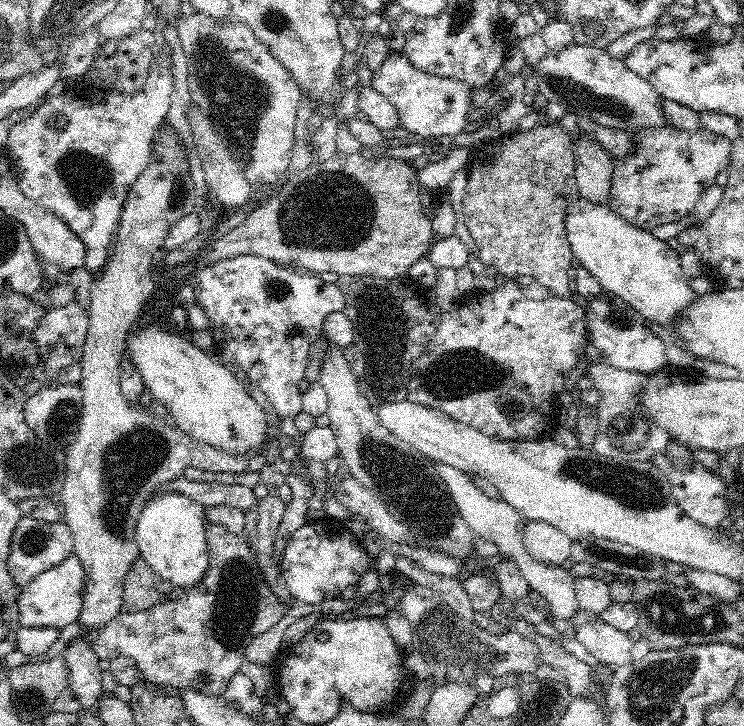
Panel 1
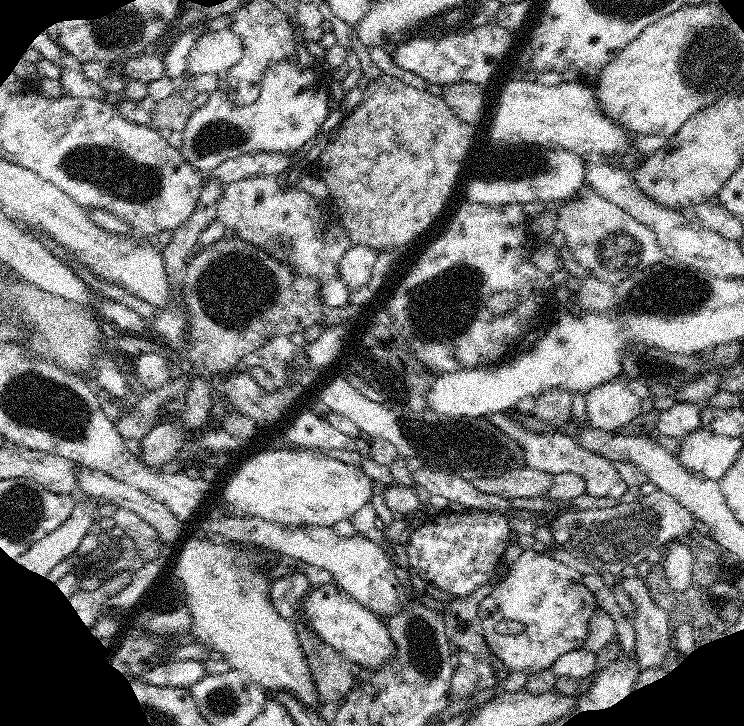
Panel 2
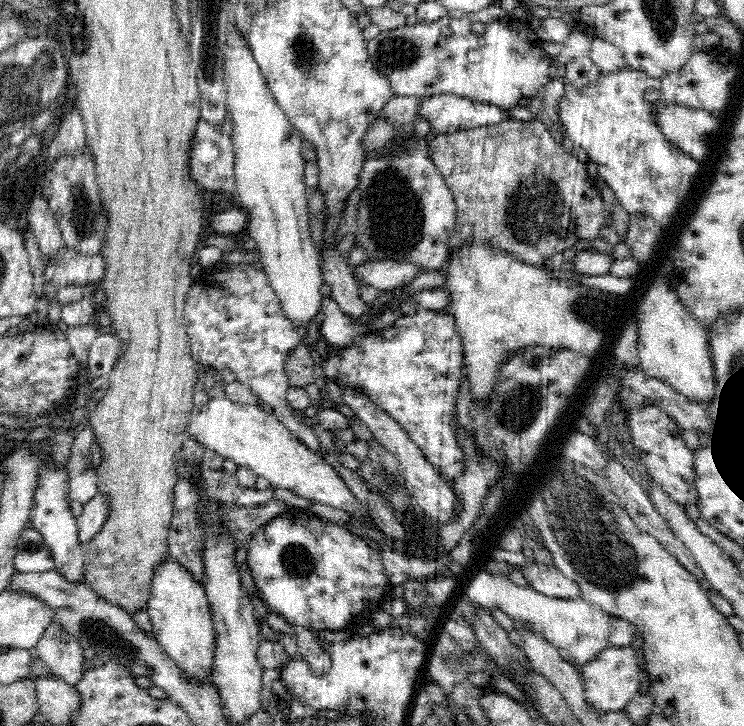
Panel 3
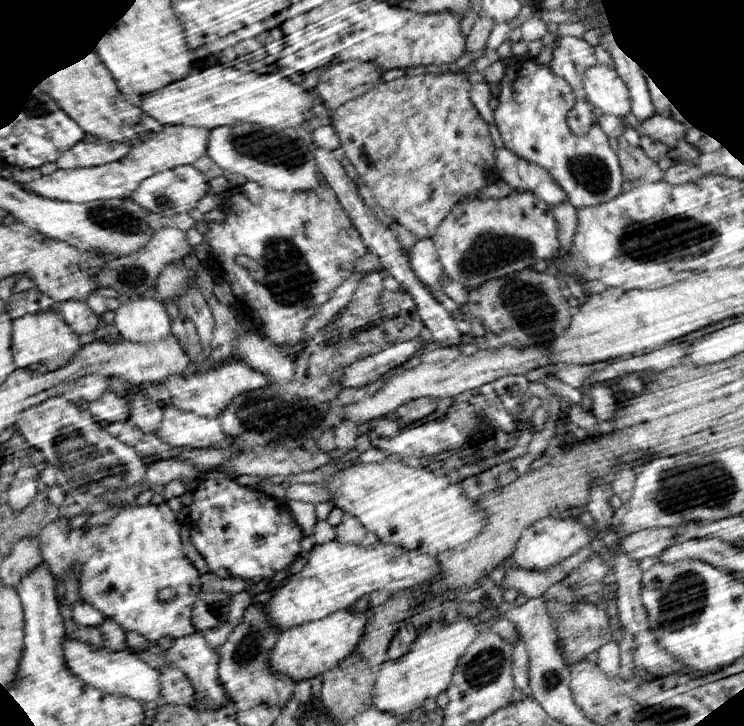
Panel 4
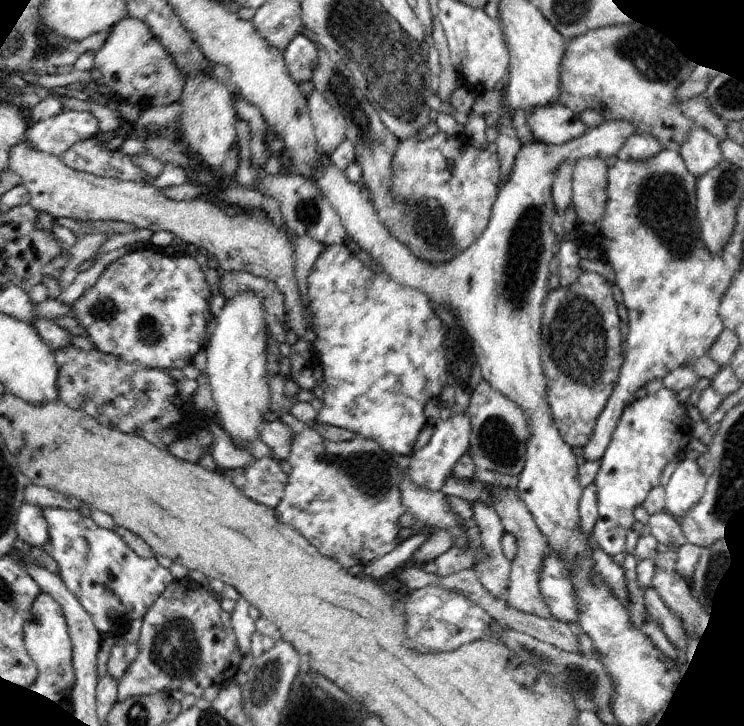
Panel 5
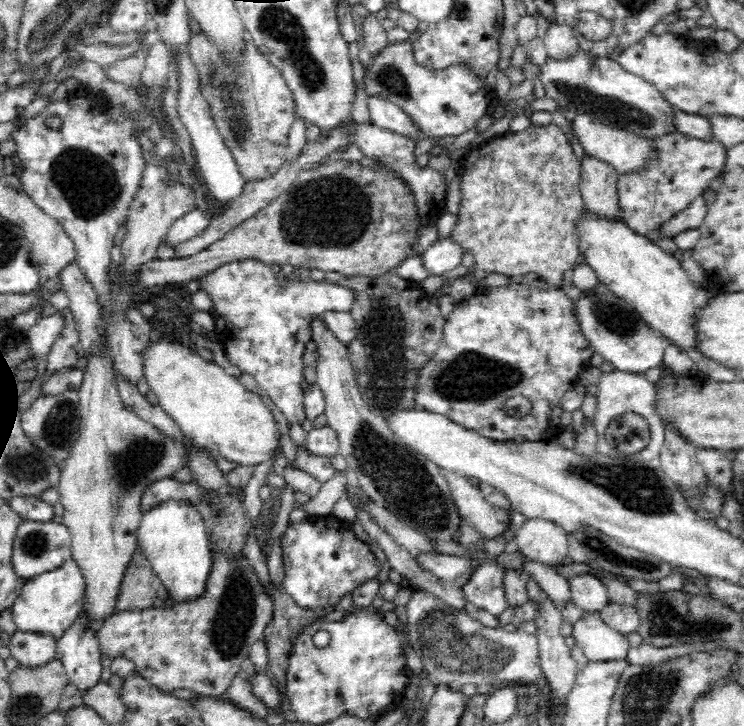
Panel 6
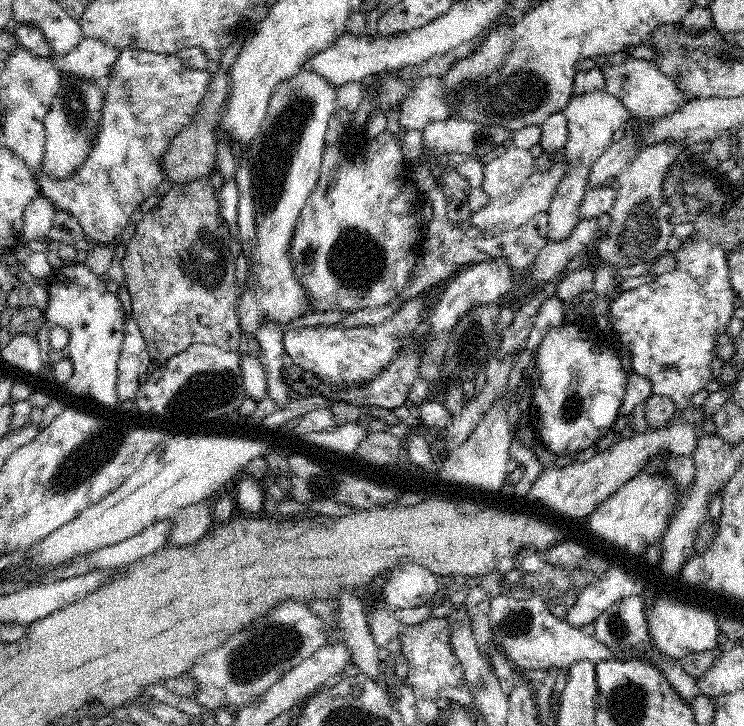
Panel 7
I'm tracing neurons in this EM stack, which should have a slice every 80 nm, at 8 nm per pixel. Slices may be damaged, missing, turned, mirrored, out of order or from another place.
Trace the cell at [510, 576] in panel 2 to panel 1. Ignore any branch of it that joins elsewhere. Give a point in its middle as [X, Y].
[360, 665]

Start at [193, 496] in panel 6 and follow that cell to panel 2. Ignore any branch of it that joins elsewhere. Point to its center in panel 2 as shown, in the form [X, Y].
[285, 592]

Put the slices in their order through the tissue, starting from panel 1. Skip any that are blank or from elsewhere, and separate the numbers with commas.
1, 6, 2, 4, 7, 3, 5

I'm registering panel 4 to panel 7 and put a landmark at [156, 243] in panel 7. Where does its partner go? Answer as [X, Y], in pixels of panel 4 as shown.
[421, 104]

